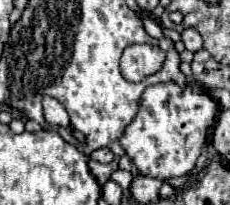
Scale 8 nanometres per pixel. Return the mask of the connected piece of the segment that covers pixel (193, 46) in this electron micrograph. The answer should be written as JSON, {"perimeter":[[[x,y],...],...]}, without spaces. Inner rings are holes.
{"perimeter":[[[189,27],[189,29],[185,29],[185,31],[181,33],[181,41],[183,41],[185,49],[189,49],[189,51],[193,51],[193,53],[203,47],[203,39],[201,39],[199,31],[195,31],[193,27]]]}

